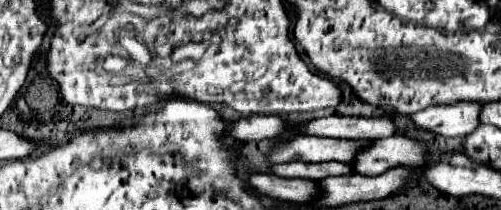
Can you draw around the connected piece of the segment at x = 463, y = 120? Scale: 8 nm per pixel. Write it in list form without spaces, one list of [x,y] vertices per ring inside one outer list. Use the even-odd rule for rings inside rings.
[[[457,101],[457,103],[449,103],[449,105],[441,103],[441,105],[427,107],[423,111],[417,111],[415,115],[411,115],[411,119],[419,129],[439,133],[443,137],[467,137],[479,127],[479,115],[481,115],[483,105],[485,103],[481,103],[481,101]]]

